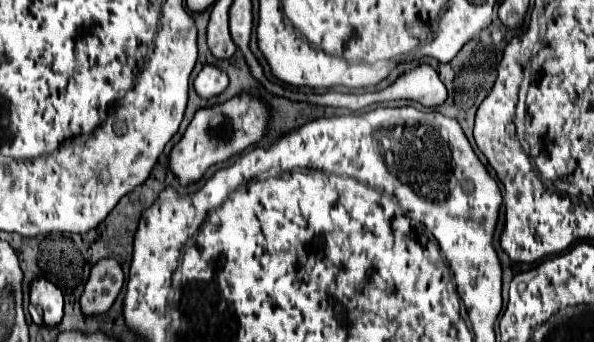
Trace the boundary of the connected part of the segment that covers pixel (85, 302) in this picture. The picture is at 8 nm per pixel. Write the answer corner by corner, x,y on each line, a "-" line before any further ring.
112,257
100,259
92,267
92,275
80,297
82,311
86,315
106,313
116,301
122,285
124,285
124,273
122,273
120,263

